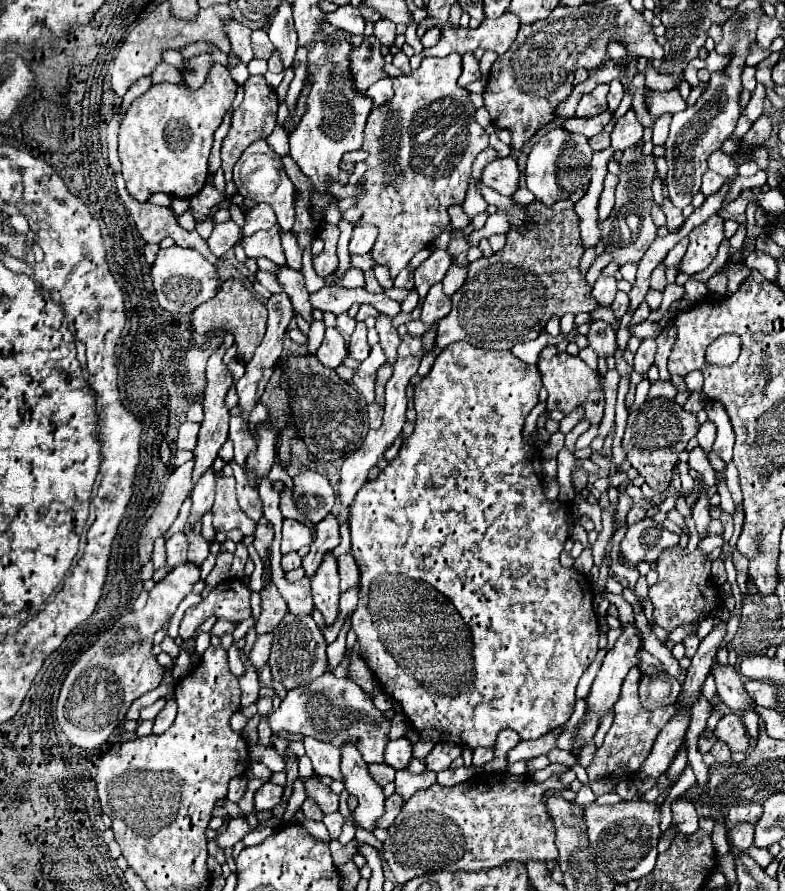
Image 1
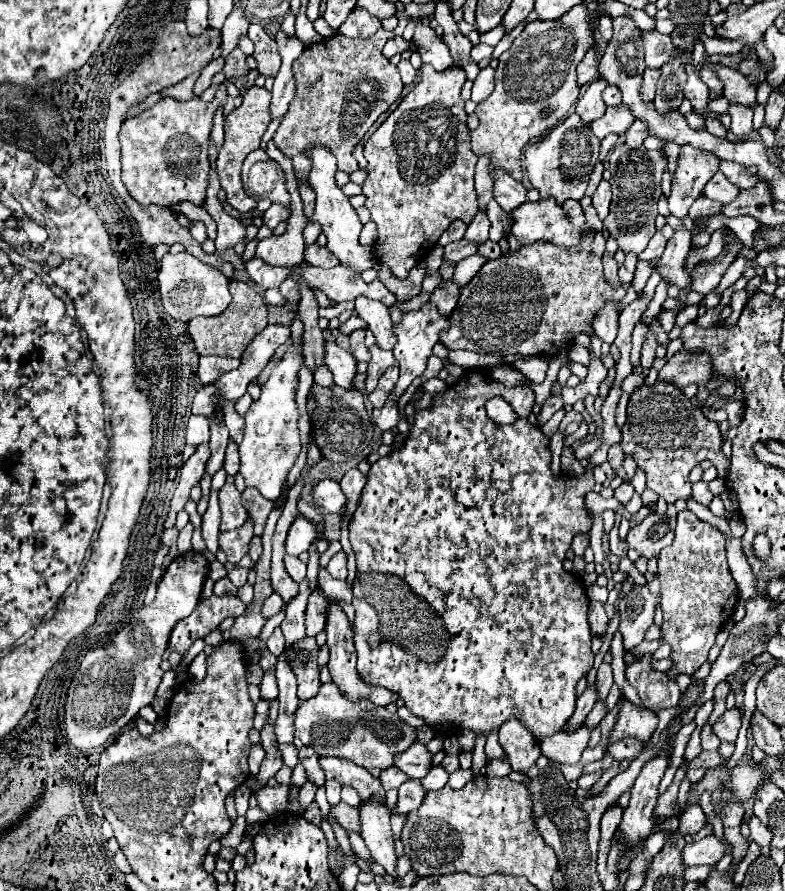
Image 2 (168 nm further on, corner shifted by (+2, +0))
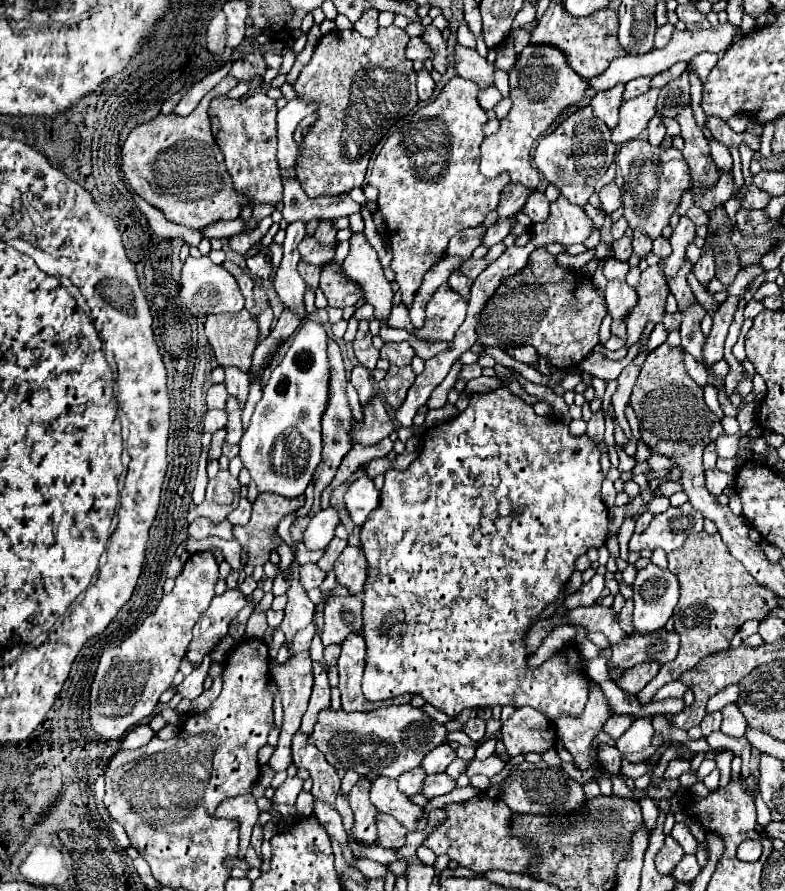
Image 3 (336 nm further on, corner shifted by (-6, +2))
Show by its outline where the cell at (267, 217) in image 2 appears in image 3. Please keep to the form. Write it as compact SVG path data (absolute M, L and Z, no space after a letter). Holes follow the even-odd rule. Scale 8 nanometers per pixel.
M284 179L284 209L282 215L288 223L312 221L312 219L338 219L360 213L360 205L350 199L350 195L340 197L316 197L310 199L298 179Z

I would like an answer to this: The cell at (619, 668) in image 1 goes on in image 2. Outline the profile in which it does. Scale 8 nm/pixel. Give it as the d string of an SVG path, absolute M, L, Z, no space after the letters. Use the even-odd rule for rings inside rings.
M634 585L628 595L618 605L620 613L620 633L624 639L624 651L632 651L642 643L646 629L654 623L656 597L648 587Z

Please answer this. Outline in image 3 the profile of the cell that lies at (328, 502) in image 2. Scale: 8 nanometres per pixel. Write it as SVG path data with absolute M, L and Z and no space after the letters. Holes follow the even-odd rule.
M360 477L356 479L346 495L344 495L344 501L346 501L346 507L350 511L350 517L356 525L362 525L368 517L370 511L374 511L378 507L378 501L380 501L380 491L374 487L372 479L370 477Z

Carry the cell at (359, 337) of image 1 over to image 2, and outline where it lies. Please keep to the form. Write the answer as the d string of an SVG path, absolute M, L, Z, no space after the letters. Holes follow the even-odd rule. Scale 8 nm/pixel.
M358 329L350 335L350 351L358 361L370 361L370 351L364 345L364 329Z

